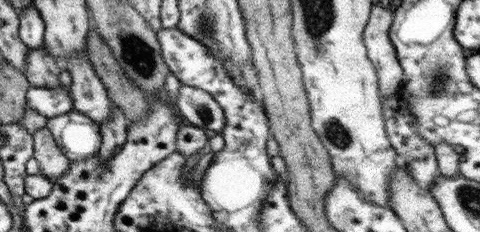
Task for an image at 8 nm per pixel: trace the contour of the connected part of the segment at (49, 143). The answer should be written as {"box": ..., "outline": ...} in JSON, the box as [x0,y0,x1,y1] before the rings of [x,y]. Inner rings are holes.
{"box":[32,126,71,182],"outline":[[[45,126],[32,134],[33,157],[37,160],[43,176],[55,182],[63,173],[69,172],[71,160],[61,152],[51,131]]]}

